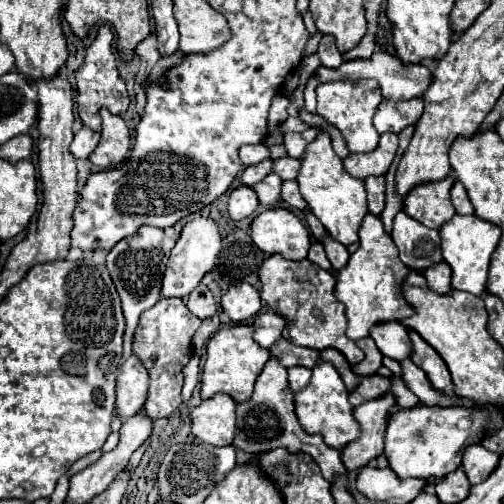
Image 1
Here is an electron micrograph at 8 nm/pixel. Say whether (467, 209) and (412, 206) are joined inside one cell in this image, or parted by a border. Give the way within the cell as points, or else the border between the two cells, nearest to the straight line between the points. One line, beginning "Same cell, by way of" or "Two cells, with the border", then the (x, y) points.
Two cells, with the border (439, 230), (446, 221), (450, 221), (454, 215), (457, 215), (450, 195), (455, 180)

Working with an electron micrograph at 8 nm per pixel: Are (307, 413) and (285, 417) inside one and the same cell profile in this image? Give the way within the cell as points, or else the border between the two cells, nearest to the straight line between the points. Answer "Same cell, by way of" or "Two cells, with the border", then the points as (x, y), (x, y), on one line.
Two cells, with the border (294, 392), (295, 412), (302, 427), (308, 433), (322, 436), (326, 445), (341, 452)

